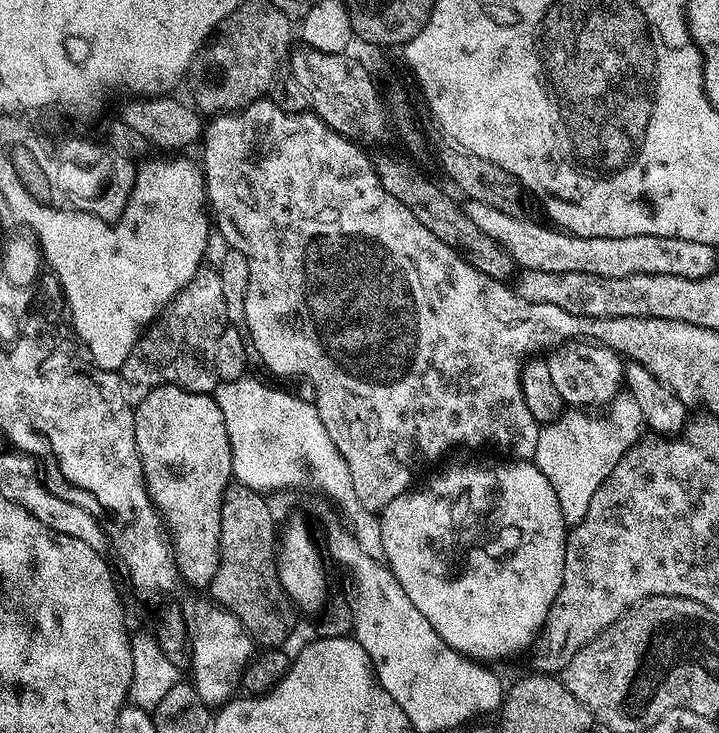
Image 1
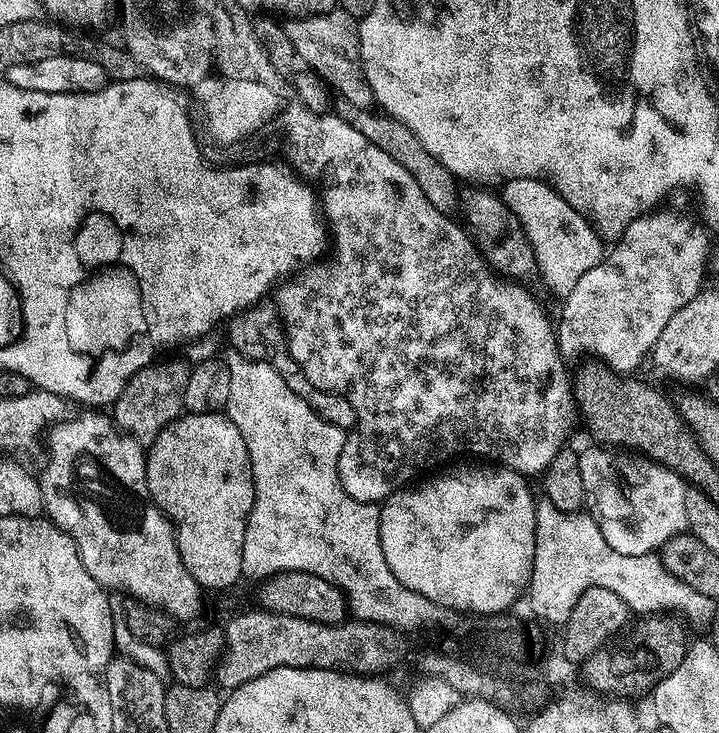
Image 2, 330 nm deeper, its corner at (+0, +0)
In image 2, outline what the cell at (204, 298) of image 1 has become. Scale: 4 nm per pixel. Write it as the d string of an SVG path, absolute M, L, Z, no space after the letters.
M183 359L163 360L140 368L138 374L130 378L126 390L122 390L110 412L111 419L121 433L133 436L135 440L141 442L152 441L167 424L179 420L184 412L189 365Z

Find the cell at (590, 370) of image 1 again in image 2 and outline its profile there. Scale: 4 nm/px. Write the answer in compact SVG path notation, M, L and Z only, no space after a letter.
M600 446L591 447L579 453L586 511L594 518L598 530L602 530L602 538L606 538L606 542L615 552L627 556L646 556L670 542L670 538L683 536L689 531L686 498L690 488L676 472L646 458L632 458L636 460L624 464L620 457L623 455L613 454Z

